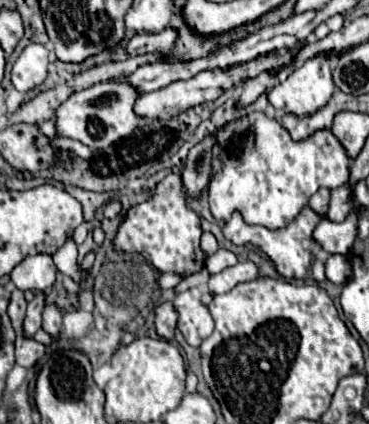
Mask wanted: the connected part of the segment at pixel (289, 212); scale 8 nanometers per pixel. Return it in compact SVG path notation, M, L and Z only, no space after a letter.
M249 113L223 125L217 131L217 137L219 143L213 149L215 177L209 183L209 207L213 217L221 223L225 223L233 211L241 211L243 219L251 225L281 229L297 217L301 207L307 205L309 197L317 193L319 187L337 189L349 181L351 161L331 131L317 131L317 135L311 135L305 143L293 143L289 133L275 119L267 119L263 113Z

